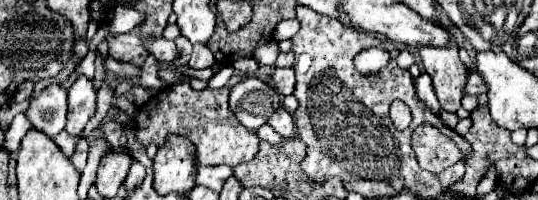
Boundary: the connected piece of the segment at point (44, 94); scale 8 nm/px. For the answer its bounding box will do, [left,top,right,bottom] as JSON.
[26,86,66,138]

